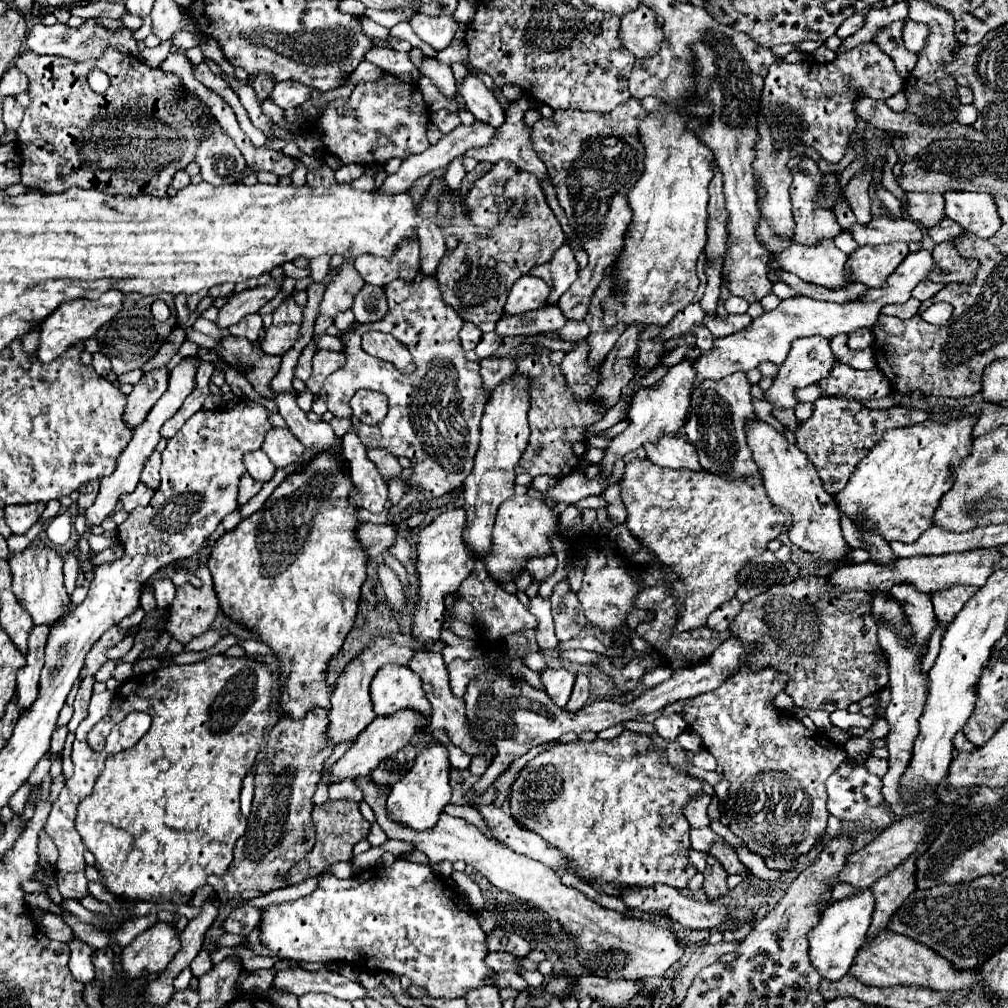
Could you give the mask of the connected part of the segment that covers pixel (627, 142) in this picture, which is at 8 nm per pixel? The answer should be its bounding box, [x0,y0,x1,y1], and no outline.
[533,99,647,321]

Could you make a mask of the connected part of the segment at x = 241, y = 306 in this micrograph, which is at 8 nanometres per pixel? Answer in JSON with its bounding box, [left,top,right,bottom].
[215,279,279,329]

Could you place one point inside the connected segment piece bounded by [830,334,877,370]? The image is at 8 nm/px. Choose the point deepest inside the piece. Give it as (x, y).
(862, 360)

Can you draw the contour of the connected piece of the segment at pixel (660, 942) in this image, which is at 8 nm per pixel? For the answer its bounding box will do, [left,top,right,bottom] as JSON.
[357,777,685,981]

